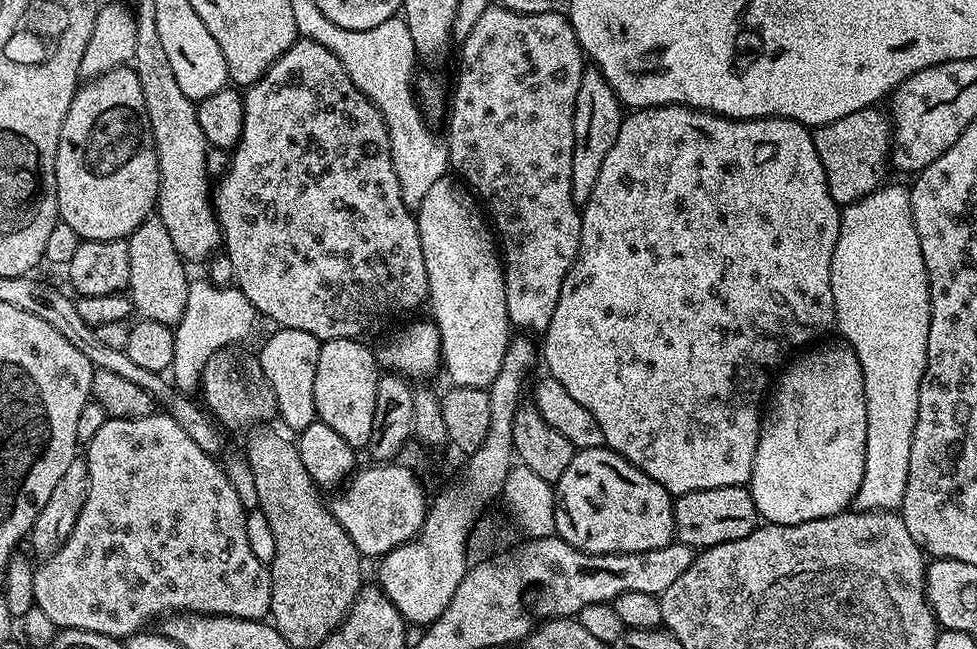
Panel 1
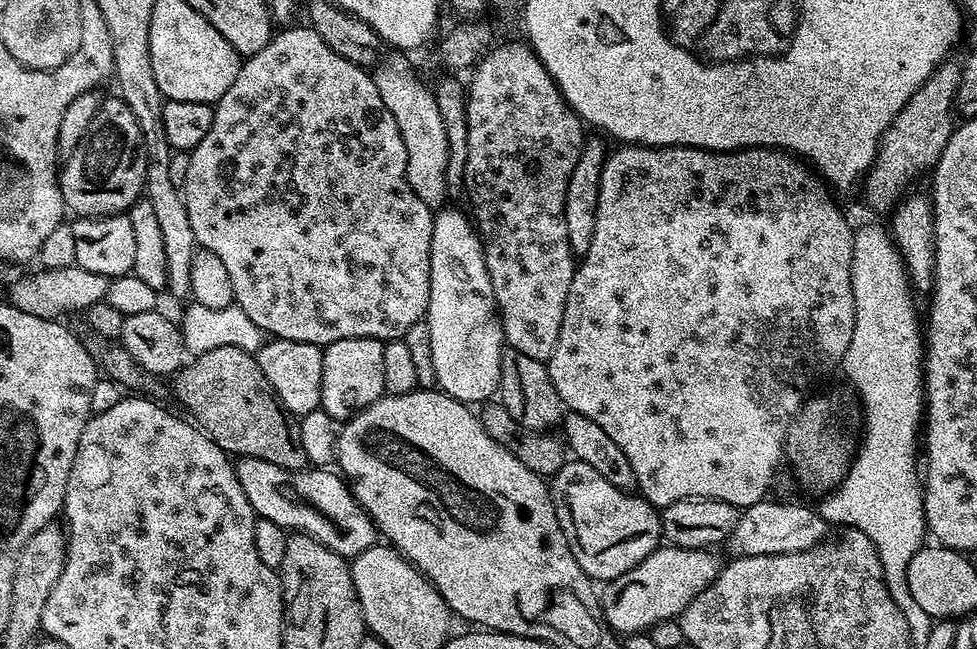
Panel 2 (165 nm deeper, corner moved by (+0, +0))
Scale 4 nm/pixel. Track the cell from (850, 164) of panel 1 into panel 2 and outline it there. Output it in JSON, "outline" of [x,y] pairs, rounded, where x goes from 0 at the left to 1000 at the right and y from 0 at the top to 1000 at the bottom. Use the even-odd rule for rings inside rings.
{"outline":[[[977,89],[965,92],[903,206],[901,225],[897,231],[897,251],[893,254],[882,284],[884,308],[895,325],[912,328],[932,291],[929,288],[932,287],[933,276],[941,265],[949,267],[958,257],[960,243],[976,202],[974,173],[976,179],[976,156],[983,131],[984,109],[984,94],[981,96]]]}

